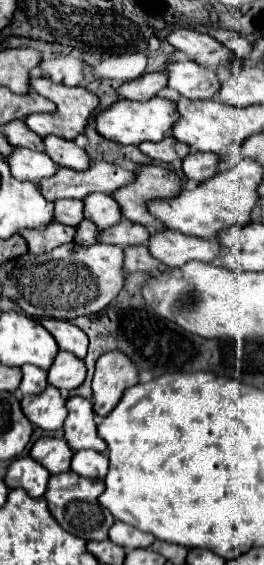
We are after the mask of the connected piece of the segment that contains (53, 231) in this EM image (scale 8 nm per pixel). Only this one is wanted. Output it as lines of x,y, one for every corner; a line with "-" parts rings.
53,222
49,226
45,226
43,230
35,230
35,228
25,228
19,232
21,236
25,236
29,252
33,254
41,254
41,252
49,252
61,244
73,242
75,236
75,228

